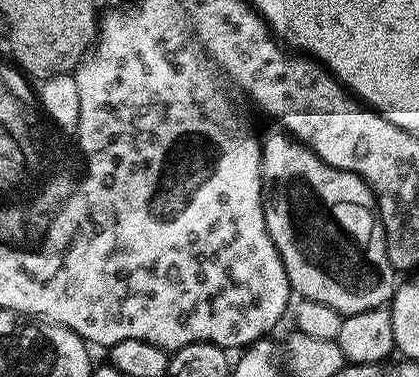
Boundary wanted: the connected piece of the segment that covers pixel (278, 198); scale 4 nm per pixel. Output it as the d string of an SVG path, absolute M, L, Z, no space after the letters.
M285 133L270 134L267 138L261 139L262 147L262 211L264 212L264 224L268 236L272 236L272 244L276 244L280 260L284 264L284 272L290 281L291 291L298 298L307 298L308 300L316 300L320 304L328 304L328 308L332 308L337 314L348 315L356 312L368 312L377 306L386 306L390 299L393 298L396 289L396 271L392 263L388 260L388 252L386 251L386 239L383 231L380 229L380 215L375 209L376 202L375 191L371 190L370 185L362 179L360 174L353 174L347 170L340 168L332 168L324 160L320 160L320 156L316 156L303 142L297 138Z

